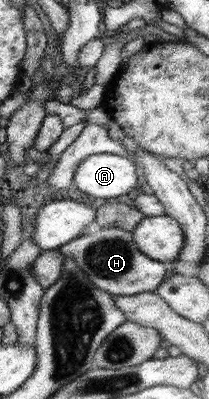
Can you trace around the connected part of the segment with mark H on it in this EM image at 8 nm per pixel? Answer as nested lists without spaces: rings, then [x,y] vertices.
[[[99,227],[93,234],[79,235],[61,251],[77,263],[95,287],[112,296],[155,292],[165,280],[165,265],[143,255],[135,245],[132,231],[119,227]]]

